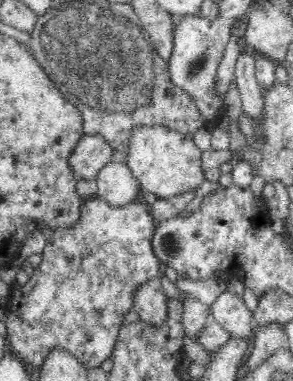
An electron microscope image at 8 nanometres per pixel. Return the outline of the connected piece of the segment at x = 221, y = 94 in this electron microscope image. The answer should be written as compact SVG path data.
M235 23L233 28L233 35L229 41L229 45L226 47L222 61L218 65L218 69L215 71L214 87L212 90L216 92L216 100L225 100L228 94L228 87L230 87L231 81L235 80L234 69L236 67L236 59L238 59L238 46L239 31L242 30L243 24Z

